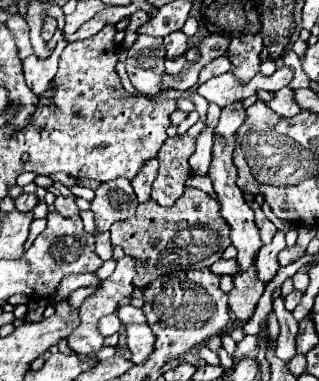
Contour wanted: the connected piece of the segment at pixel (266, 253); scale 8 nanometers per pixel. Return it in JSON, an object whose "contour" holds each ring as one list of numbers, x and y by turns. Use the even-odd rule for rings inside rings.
{"contour":[[276,232,274,240,268,246,262,246,256,258,256,270,258,270,258,278,262,282,270,282,276,274,278,266,278,252,286,248,286,240,284,240,284,232]]}

